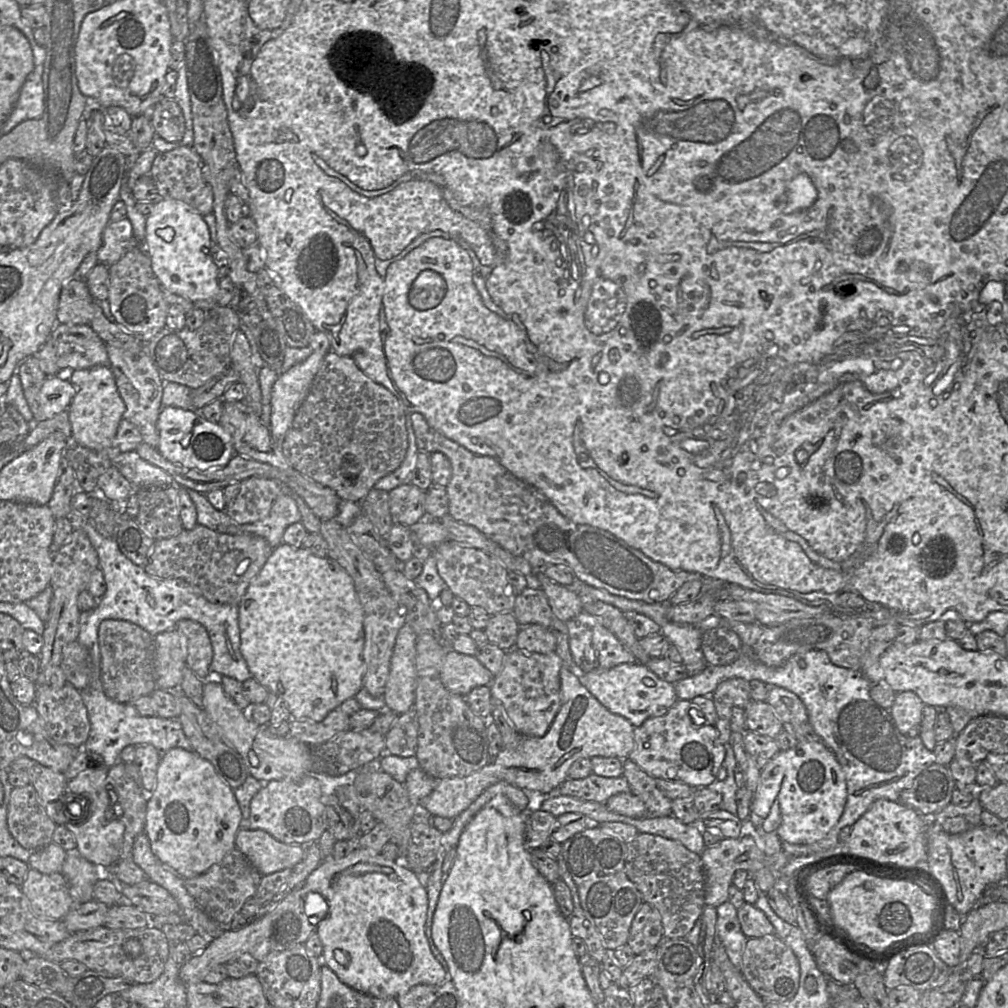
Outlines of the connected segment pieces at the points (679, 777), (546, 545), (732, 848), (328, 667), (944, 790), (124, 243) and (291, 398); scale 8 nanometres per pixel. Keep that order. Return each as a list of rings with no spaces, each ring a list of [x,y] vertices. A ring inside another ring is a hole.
[[[678,699],[663,716],[646,719],[640,726],[634,727],[634,746],[628,757],[653,778],[683,782],[692,788],[707,787],[717,780],[717,775],[723,765],[726,750],[720,742],[715,726],[705,723],[705,718],[696,708],[697,719],[692,719],[689,711],[692,702]]]
[[[413,412],[410,418],[418,449],[427,453],[442,452],[451,463],[452,475],[446,486],[449,499],[448,516],[477,528],[505,550],[524,558],[534,570],[542,571],[544,567],[552,564],[566,565],[572,569],[580,582],[604,589],[614,595],[647,603],[670,603],[669,598],[683,583],[692,576],[698,576],[687,571],[672,570],[660,562],[653,561],[640,550],[629,546],[605,530],[572,522],[564,517],[541,491],[514,476],[496,459],[476,455],[444,436],[431,427],[421,413]]]
[[[751,836],[739,838],[722,838],[716,846],[706,847],[701,854],[705,874],[705,903],[718,907],[728,901],[729,888],[737,870],[754,873],[765,868],[766,855],[759,849]]]
[[[281,543],[275,547],[261,571],[250,582],[244,596],[238,604],[238,619],[240,651],[248,665],[252,677],[269,692],[275,693],[278,698],[286,703],[292,718],[310,722],[321,722],[329,712],[339,707],[345,700],[354,698],[354,696],[363,688],[363,676],[365,673],[365,663],[363,659],[363,607],[358,598],[358,592],[351,576],[337,561],[328,556],[320,558],[312,554],[306,548],[295,548],[286,543]]]
[[[934,763],[923,770],[910,788],[900,793],[899,801],[930,818],[951,803],[956,789],[949,766]]]
[[[124,217],[118,221],[109,221],[102,233],[102,244],[96,252],[99,263],[111,266],[129,250],[140,246],[133,235],[130,220]]]
[[[314,351],[306,360],[280,374],[274,383],[271,393],[270,433],[275,441],[284,441],[325,355]]]

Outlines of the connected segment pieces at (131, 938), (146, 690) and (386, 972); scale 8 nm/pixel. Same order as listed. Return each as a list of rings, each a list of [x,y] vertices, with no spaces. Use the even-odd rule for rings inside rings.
[[[105,926],[70,934],[65,940],[56,943],[40,957],[61,964],[66,960],[76,960],[89,970],[108,972],[147,984],[155,981],[164,971],[169,956],[169,942],[164,932],[155,926],[138,929],[109,929]]]
[[[106,619],[99,625],[101,680],[106,695],[119,703],[128,703],[149,696],[156,689],[154,638],[142,627],[126,621]]]
[[[355,846],[355,849],[347,856],[343,858],[329,857],[323,859],[319,866],[309,874],[303,885],[307,889],[307,892],[314,892],[320,894],[328,905],[328,913],[324,918],[319,920],[316,924],[315,932],[318,934],[323,949],[321,961],[329,967],[339,978],[341,982],[347,986],[378,998],[398,998],[408,992],[408,990],[418,984],[440,984],[447,978],[447,973],[443,969],[440,962],[433,955],[428,939],[425,935],[425,923],[428,909],[428,896],[427,890],[424,885],[422,877],[415,874],[411,869],[404,866],[399,860],[391,861],[385,859],[380,854],[371,854],[369,850]],[[342,949],[351,955],[351,963],[348,966],[343,966],[338,963],[334,957],[334,950]]]

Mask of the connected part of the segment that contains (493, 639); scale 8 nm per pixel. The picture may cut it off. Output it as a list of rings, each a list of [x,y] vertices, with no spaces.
[[[500,612],[490,616],[484,632],[490,643],[508,651],[515,647],[520,624],[513,612]]]

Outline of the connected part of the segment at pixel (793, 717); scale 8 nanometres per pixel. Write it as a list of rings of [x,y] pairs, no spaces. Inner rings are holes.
[[[767,686],[766,702],[773,708],[783,725],[799,725],[808,722],[806,707],[796,694],[778,686]]]

